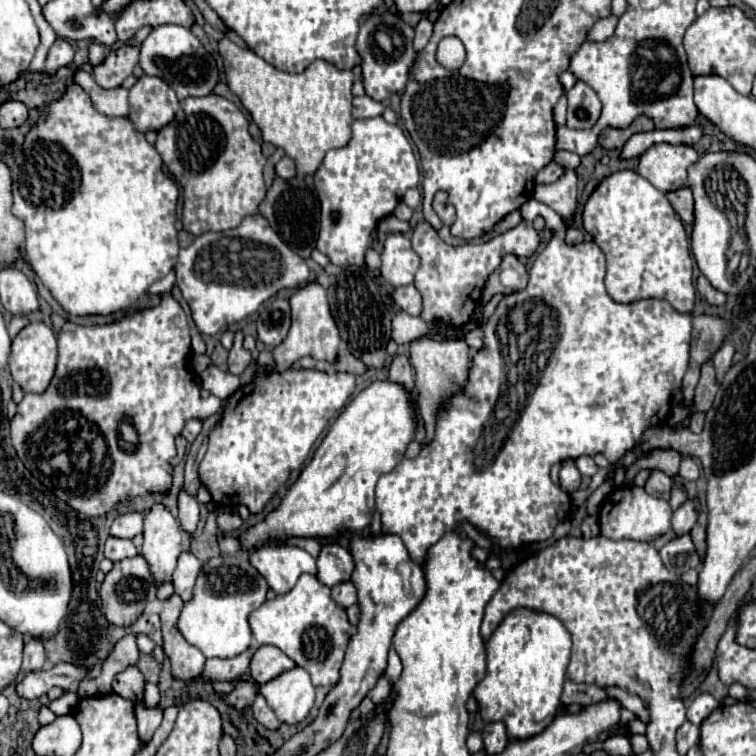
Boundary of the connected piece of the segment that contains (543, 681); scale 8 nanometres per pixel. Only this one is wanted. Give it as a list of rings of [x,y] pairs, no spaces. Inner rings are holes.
[[[519,608],[501,622],[501,626],[487,640],[485,648],[487,648],[487,672],[473,690],[473,696],[479,702],[481,718],[485,722],[503,722],[507,726],[507,736],[513,740],[527,740],[531,736],[537,736],[553,722],[553,718],[561,708],[563,682],[571,656],[571,634],[555,616]]]

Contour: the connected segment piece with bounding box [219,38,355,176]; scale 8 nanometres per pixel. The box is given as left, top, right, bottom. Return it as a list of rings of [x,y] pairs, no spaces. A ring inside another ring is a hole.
[[[229,38],[219,42],[225,76],[231,92],[239,96],[253,122],[259,126],[263,140],[283,148],[295,160],[297,176],[313,176],[325,154],[333,148],[343,148],[351,140],[351,86],[353,72],[337,70],[329,62],[315,60],[303,74],[281,72],[267,64],[255,52],[233,44]]]

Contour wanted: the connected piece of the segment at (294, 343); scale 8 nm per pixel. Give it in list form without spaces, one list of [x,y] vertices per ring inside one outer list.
[[[307,284],[299,288],[291,296],[289,302],[291,302],[291,328],[289,328],[287,338],[279,346],[273,348],[273,372],[283,372],[293,362],[297,362],[301,356],[313,356],[315,360],[335,362],[341,338],[339,338],[335,320],[329,312],[325,290],[319,284]]]

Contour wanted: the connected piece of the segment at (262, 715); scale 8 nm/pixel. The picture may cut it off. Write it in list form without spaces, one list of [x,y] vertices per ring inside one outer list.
[[[259,696],[259,698],[253,702],[251,710],[253,710],[253,718],[255,718],[259,724],[263,724],[267,730],[277,730],[277,728],[281,726],[281,722],[277,720],[275,712],[267,706],[267,702],[265,702],[263,696]]]

